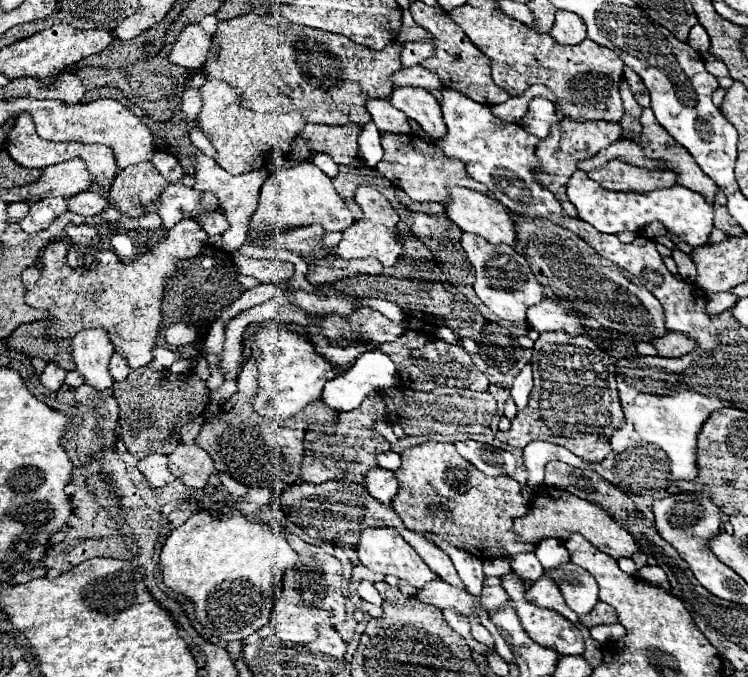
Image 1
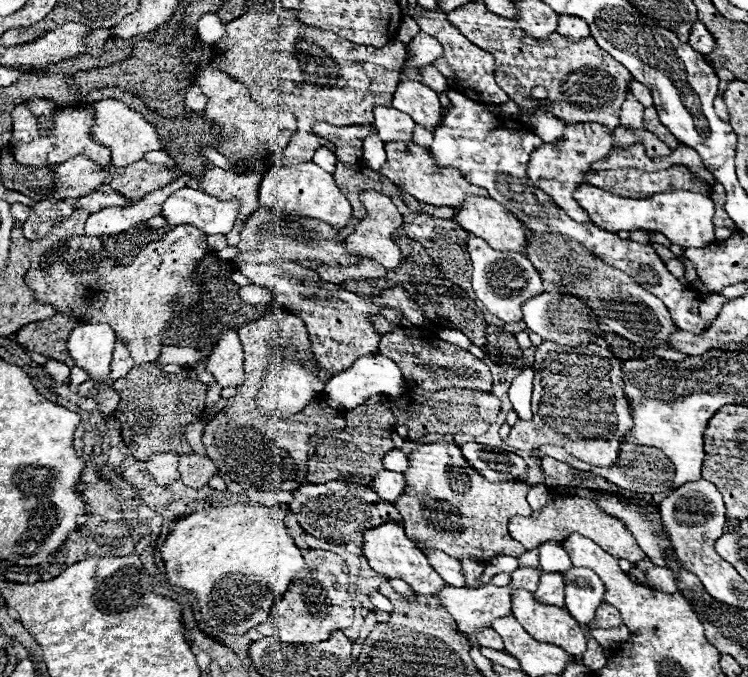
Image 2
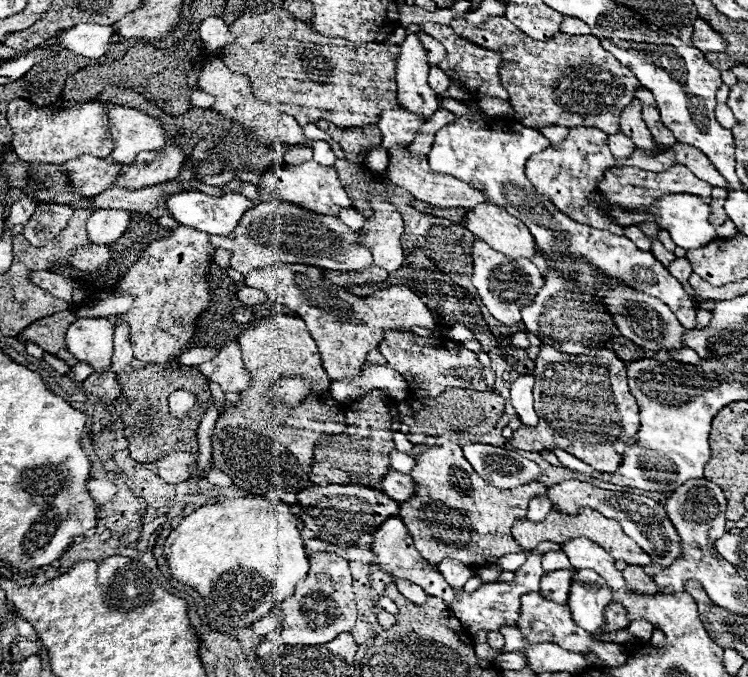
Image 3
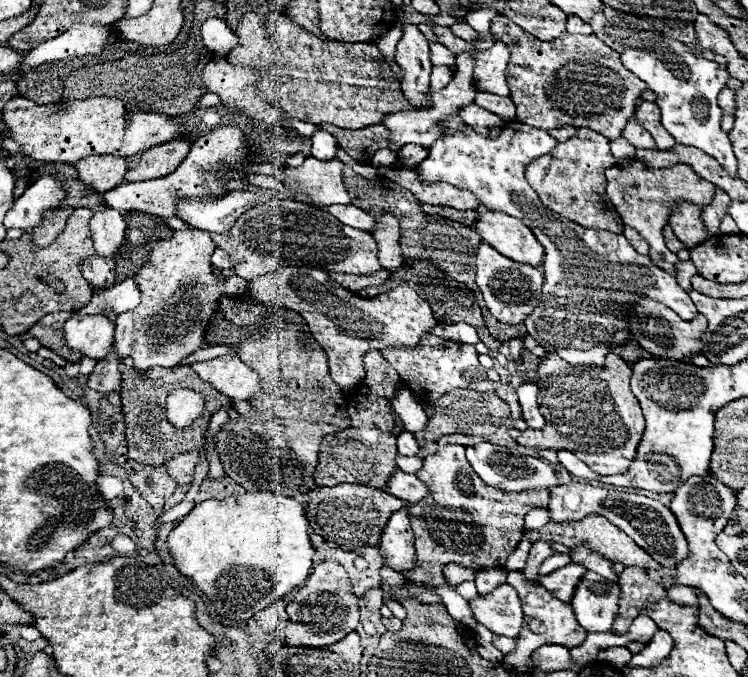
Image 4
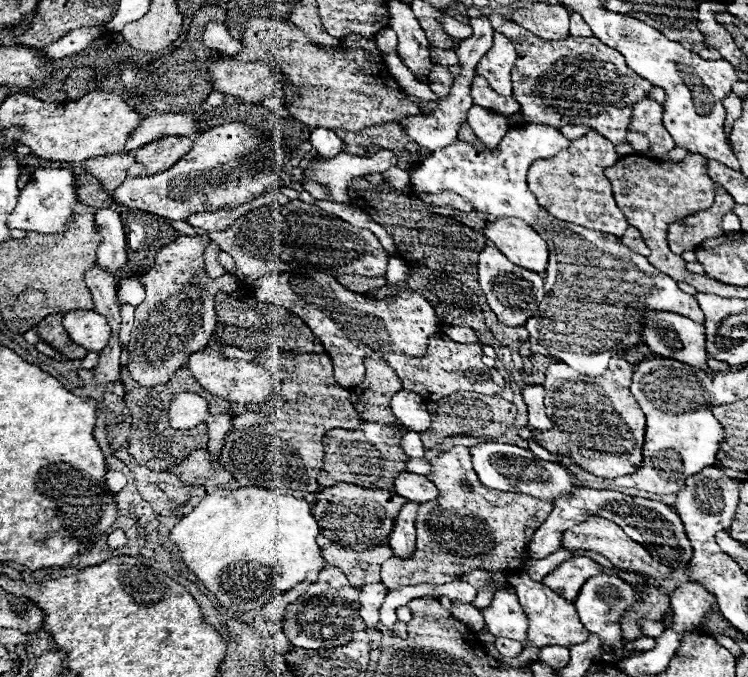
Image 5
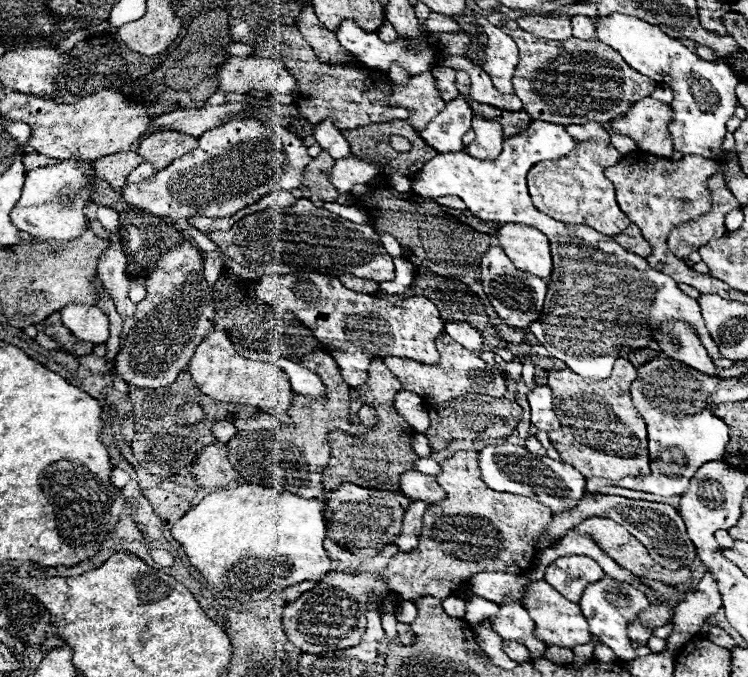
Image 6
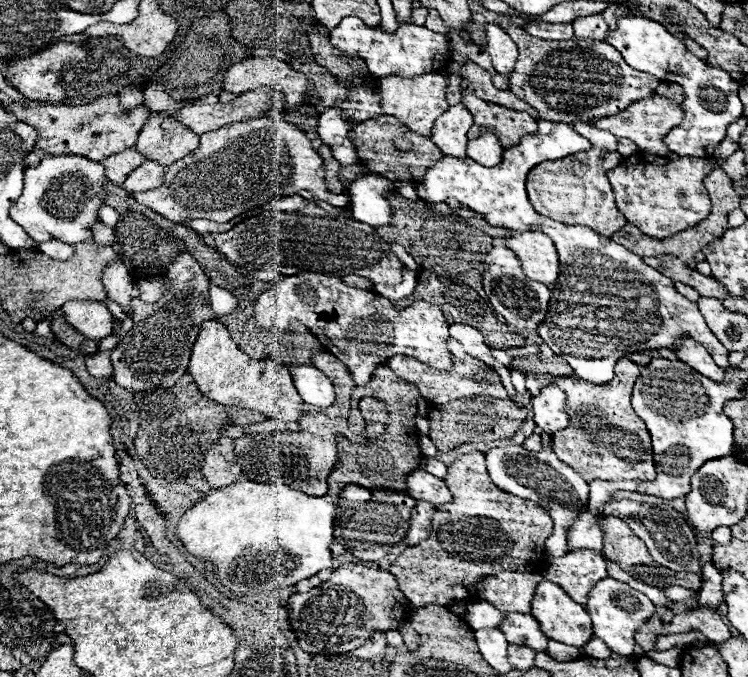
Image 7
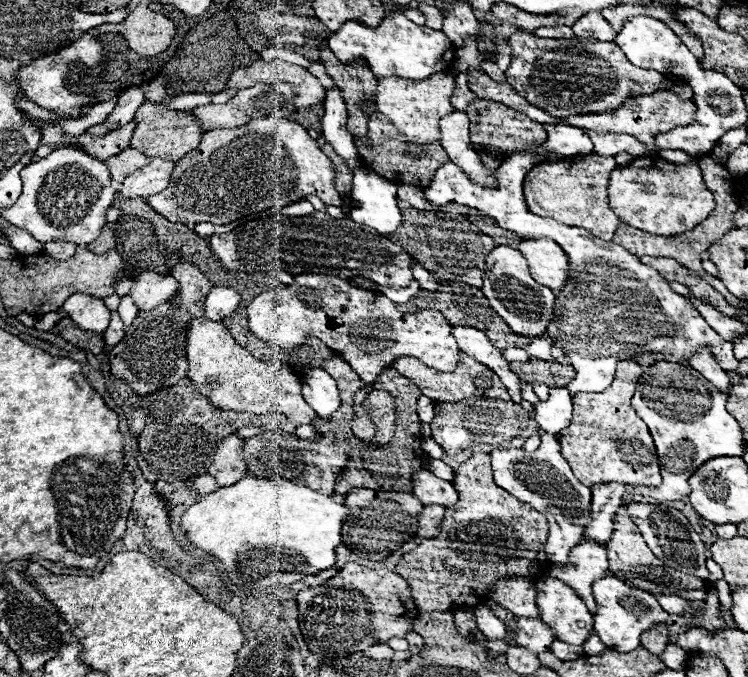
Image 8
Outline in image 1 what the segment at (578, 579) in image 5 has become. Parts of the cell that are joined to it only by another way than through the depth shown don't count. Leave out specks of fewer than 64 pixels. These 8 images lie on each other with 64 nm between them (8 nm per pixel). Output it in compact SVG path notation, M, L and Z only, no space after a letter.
M548 578L536 580L536 582L526 590L524 596L526 596L526 600L528 600L530 604L536 604L536 606L542 606L542 608L552 608L552 610L560 612L564 618L568 618L568 620L572 620L572 622L578 620L578 616L564 604L564 598L562 598L558 586L556 586L552 580L548 580Z

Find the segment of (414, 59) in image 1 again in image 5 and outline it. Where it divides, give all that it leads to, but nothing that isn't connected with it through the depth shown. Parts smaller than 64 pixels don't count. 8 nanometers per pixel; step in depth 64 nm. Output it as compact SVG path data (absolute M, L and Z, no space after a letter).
M432 48L432 62L440 64L440 66L458 66L458 56L452 50Z

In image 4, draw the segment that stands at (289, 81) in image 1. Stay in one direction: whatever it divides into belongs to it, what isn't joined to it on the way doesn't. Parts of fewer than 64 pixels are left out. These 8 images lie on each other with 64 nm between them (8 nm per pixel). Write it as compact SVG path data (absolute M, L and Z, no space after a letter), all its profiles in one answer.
M288 14L244 16L236 36L238 46L224 58L232 64L260 68L260 98L282 108L292 118L358 130L382 124L390 112L414 110L400 94L398 76L376 44L320 40L292 22Z

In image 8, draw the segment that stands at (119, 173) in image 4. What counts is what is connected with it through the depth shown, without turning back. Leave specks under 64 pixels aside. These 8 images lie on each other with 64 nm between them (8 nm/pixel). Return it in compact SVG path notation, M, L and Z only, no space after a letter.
M126 148L120 154L106 160L106 164L108 164L110 172L112 172L112 180L116 180L116 182L122 182L130 172L140 170L148 162L150 162L150 158L144 156L142 152L134 150L134 148Z

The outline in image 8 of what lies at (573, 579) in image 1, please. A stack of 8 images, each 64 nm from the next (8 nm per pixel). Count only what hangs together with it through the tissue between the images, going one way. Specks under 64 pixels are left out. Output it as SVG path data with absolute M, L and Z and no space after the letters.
M606 576L596 580L592 586L592 594L596 600L594 612L594 632L602 638L602 642L616 652L628 654L640 646L640 634L650 630L654 622L666 622L668 614L662 610L657 600L649 592L634 588L618 580L616 576Z

